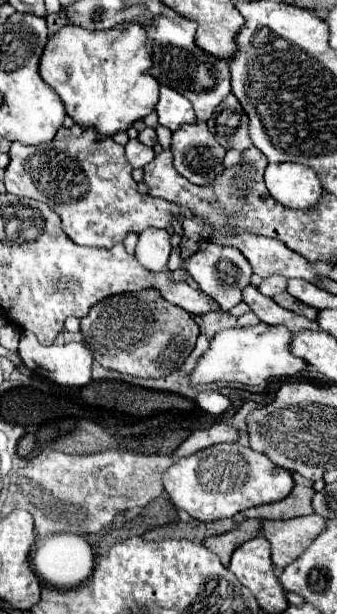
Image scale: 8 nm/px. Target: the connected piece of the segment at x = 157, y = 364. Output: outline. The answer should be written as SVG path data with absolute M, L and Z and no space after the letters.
M145 289L137 295L121 293L95 303L91 311L81 317L81 333L95 361L105 369L141 379L155 379L183 365L185 357L195 347L199 325L191 313L165 301L157 289Z

